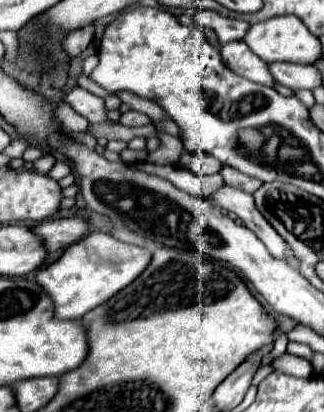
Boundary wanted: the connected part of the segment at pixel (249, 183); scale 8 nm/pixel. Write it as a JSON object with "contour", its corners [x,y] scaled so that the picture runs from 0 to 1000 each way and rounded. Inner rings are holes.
{"contour":[[[688,400],[676,420],[694,447],[741,456],[772,471],[784,468],[809,449],[802,437],[756,425],[704,400]]]}

